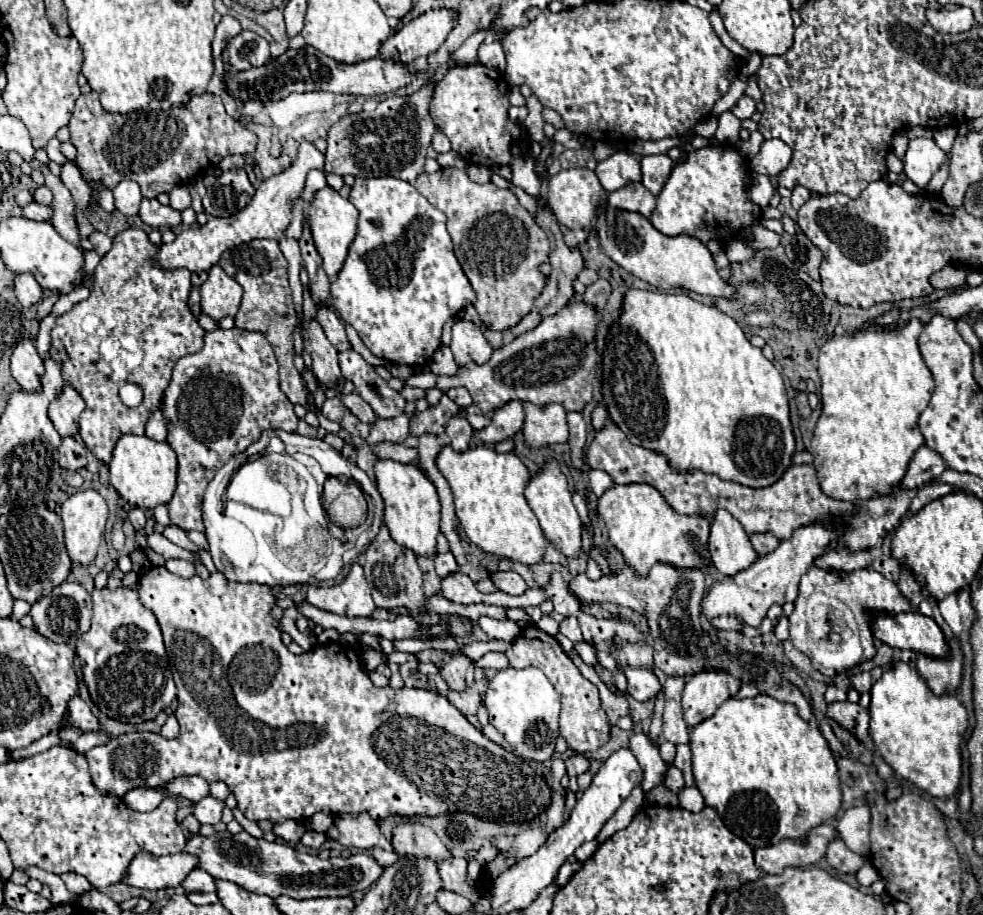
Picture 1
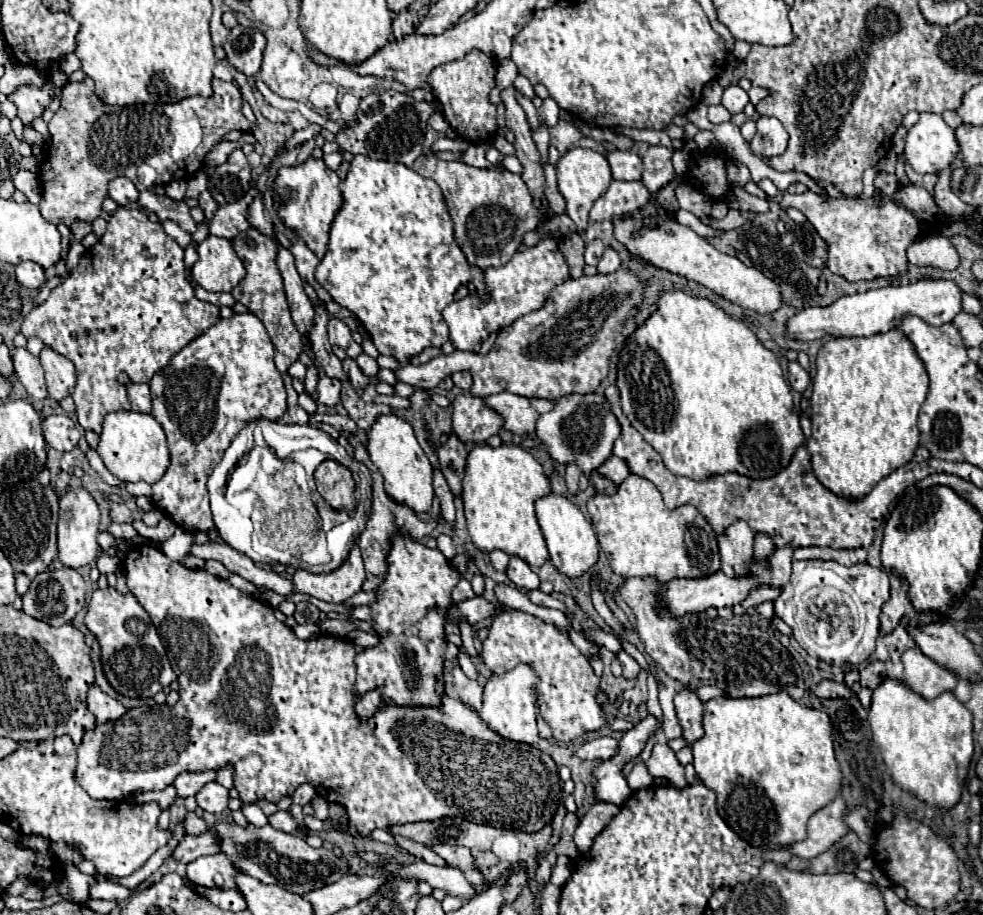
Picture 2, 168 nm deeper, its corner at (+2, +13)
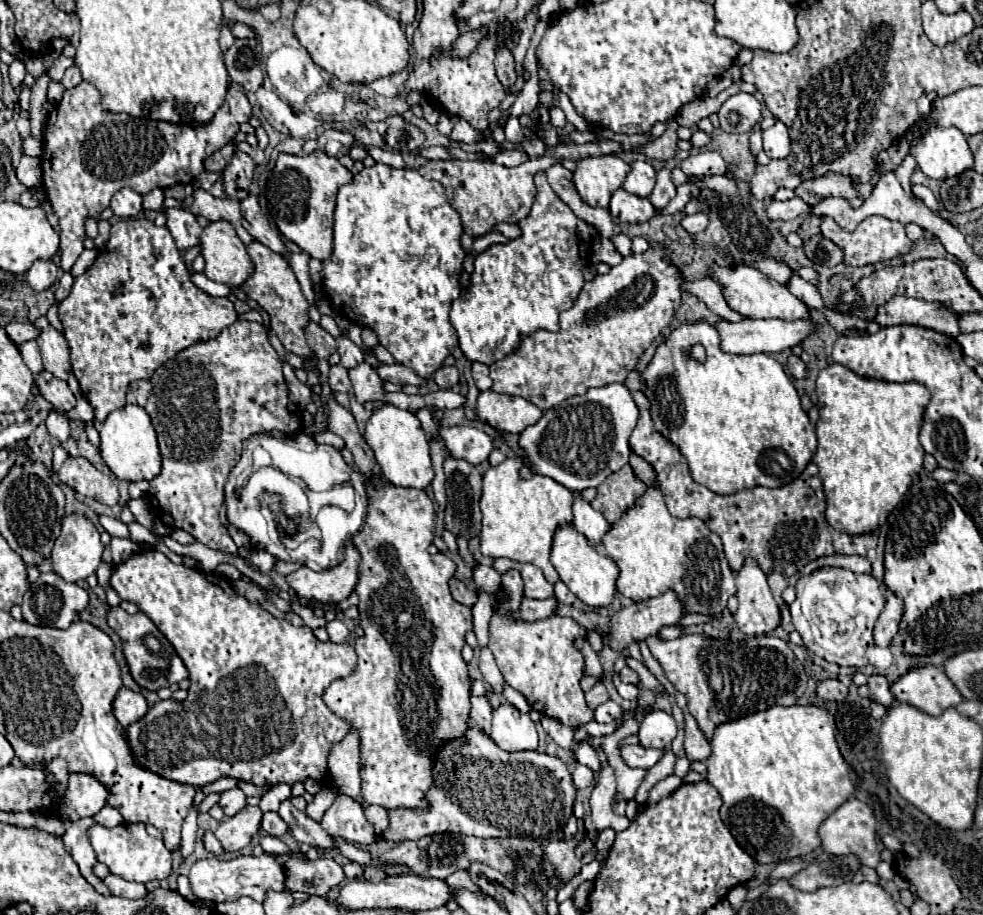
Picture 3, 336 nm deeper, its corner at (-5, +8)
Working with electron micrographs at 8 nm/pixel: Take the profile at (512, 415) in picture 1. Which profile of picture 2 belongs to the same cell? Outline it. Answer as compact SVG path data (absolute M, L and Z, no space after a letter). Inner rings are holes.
M458 396L452 402L452 406L454 406L452 432L456 432L462 442L482 444L492 434L498 434L498 430L504 426L502 414L486 406L480 398Z

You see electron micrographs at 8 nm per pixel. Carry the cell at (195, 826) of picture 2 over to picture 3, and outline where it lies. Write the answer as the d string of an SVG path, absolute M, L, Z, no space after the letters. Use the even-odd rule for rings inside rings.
M205 833L203 843L205 843L205 849L207 849L209 853L213 853L213 855L223 855L223 853L225 853L223 847L221 847L221 843L217 841L217 837L215 837L213 833Z

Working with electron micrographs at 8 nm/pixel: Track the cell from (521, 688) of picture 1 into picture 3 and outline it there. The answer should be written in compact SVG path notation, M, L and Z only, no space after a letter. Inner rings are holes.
M501 705L493 711L491 739L503 751L537 749L537 729L527 713L519 713L513 705Z

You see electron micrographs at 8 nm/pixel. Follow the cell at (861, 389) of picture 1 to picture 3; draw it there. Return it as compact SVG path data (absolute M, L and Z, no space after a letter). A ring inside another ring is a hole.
M833 363L825 367L817 377L817 397L819 445L813 463L819 467L819 475L823 479L827 523L847 535L873 533L885 523L887 515L905 497L919 471L923 469L925 451L917 437L931 393L919 383L887 383L877 379L863 379L851 369Z

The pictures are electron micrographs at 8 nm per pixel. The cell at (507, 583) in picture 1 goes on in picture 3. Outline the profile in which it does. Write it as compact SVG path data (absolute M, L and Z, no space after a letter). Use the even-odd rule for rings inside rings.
M519 565L519 571L525 581L527 599L549 599L553 597L553 585L543 577L535 565Z

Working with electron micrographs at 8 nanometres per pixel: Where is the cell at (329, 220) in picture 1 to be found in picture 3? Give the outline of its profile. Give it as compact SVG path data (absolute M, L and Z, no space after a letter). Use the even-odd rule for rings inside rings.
M323 151L299 157L291 153L279 153L275 169L265 185L267 209L281 235L301 247L311 257L325 261L333 253L333 211L335 197L341 185L351 183L353 173L345 169L337 159Z

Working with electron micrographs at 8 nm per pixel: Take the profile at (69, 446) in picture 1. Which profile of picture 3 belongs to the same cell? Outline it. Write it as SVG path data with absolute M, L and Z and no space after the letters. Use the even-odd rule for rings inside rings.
M51 411L51 413L47 415L47 419L45 419L45 425L47 425L49 433L51 433L57 441L63 443L63 441L69 439L69 433L71 433L71 429L69 429L69 419L67 419L63 413Z

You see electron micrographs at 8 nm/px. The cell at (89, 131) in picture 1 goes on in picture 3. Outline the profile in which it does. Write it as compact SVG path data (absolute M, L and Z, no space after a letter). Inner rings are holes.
M83 81L73 89L67 89L61 97L61 103L57 103L45 123L45 147L41 155L41 167L43 167L43 187L47 193L47 199L53 207L53 211L59 217L61 225L61 269L71 271L77 257L85 251L83 239L85 239L85 219L93 217L97 219L99 211L109 207L109 199L115 191L121 187L133 187L139 195L145 195L153 189L165 189L171 185L187 185L197 179L197 175L203 171L203 161L221 149L225 143L229 143L235 133L239 131L239 125L245 123L251 117L251 105L241 91L239 85L231 85L225 97L225 103L217 111L211 123L193 127L193 125L171 125L163 121L151 121L151 119L139 119L125 113L111 113L101 107L99 91Z

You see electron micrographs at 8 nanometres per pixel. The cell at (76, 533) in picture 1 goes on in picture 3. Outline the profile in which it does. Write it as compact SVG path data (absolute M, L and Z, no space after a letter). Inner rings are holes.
M69 515L69 517L63 519L61 537L57 537L57 541L53 545L53 551L51 551L53 573L57 573L67 583L85 581L99 567L103 549L105 547L103 547L101 539L99 539L99 531L95 529L95 525L87 517L83 517L83 515Z

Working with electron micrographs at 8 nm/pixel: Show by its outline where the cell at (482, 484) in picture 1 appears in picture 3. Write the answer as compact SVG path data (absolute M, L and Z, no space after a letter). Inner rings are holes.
M509 457L501 465L489 467L489 471L483 475L481 553L493 559L509 557L519 563L531 563L543 571L549 583L557 583L559 575L549 561L549 553L553 535L559 525L567 525L573 521L573 493L545 475L521 479L521 467L521 459Z

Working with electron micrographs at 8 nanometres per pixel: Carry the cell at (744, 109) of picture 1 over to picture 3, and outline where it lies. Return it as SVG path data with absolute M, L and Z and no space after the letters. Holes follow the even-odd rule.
M749 93L731 95L719 109L721 131L725 133L749 133L761 119L761 103Z

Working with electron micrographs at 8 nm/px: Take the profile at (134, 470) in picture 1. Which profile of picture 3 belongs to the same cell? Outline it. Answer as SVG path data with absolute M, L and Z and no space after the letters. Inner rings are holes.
M125 405L117 411L111 411L107 419L101 425L101 459L107 463L107 467L117 475L117 479L123 481L143 481L153 479L161 471L161 455L157 447L157 435L151 425L151 419L143 407L137 405Z

